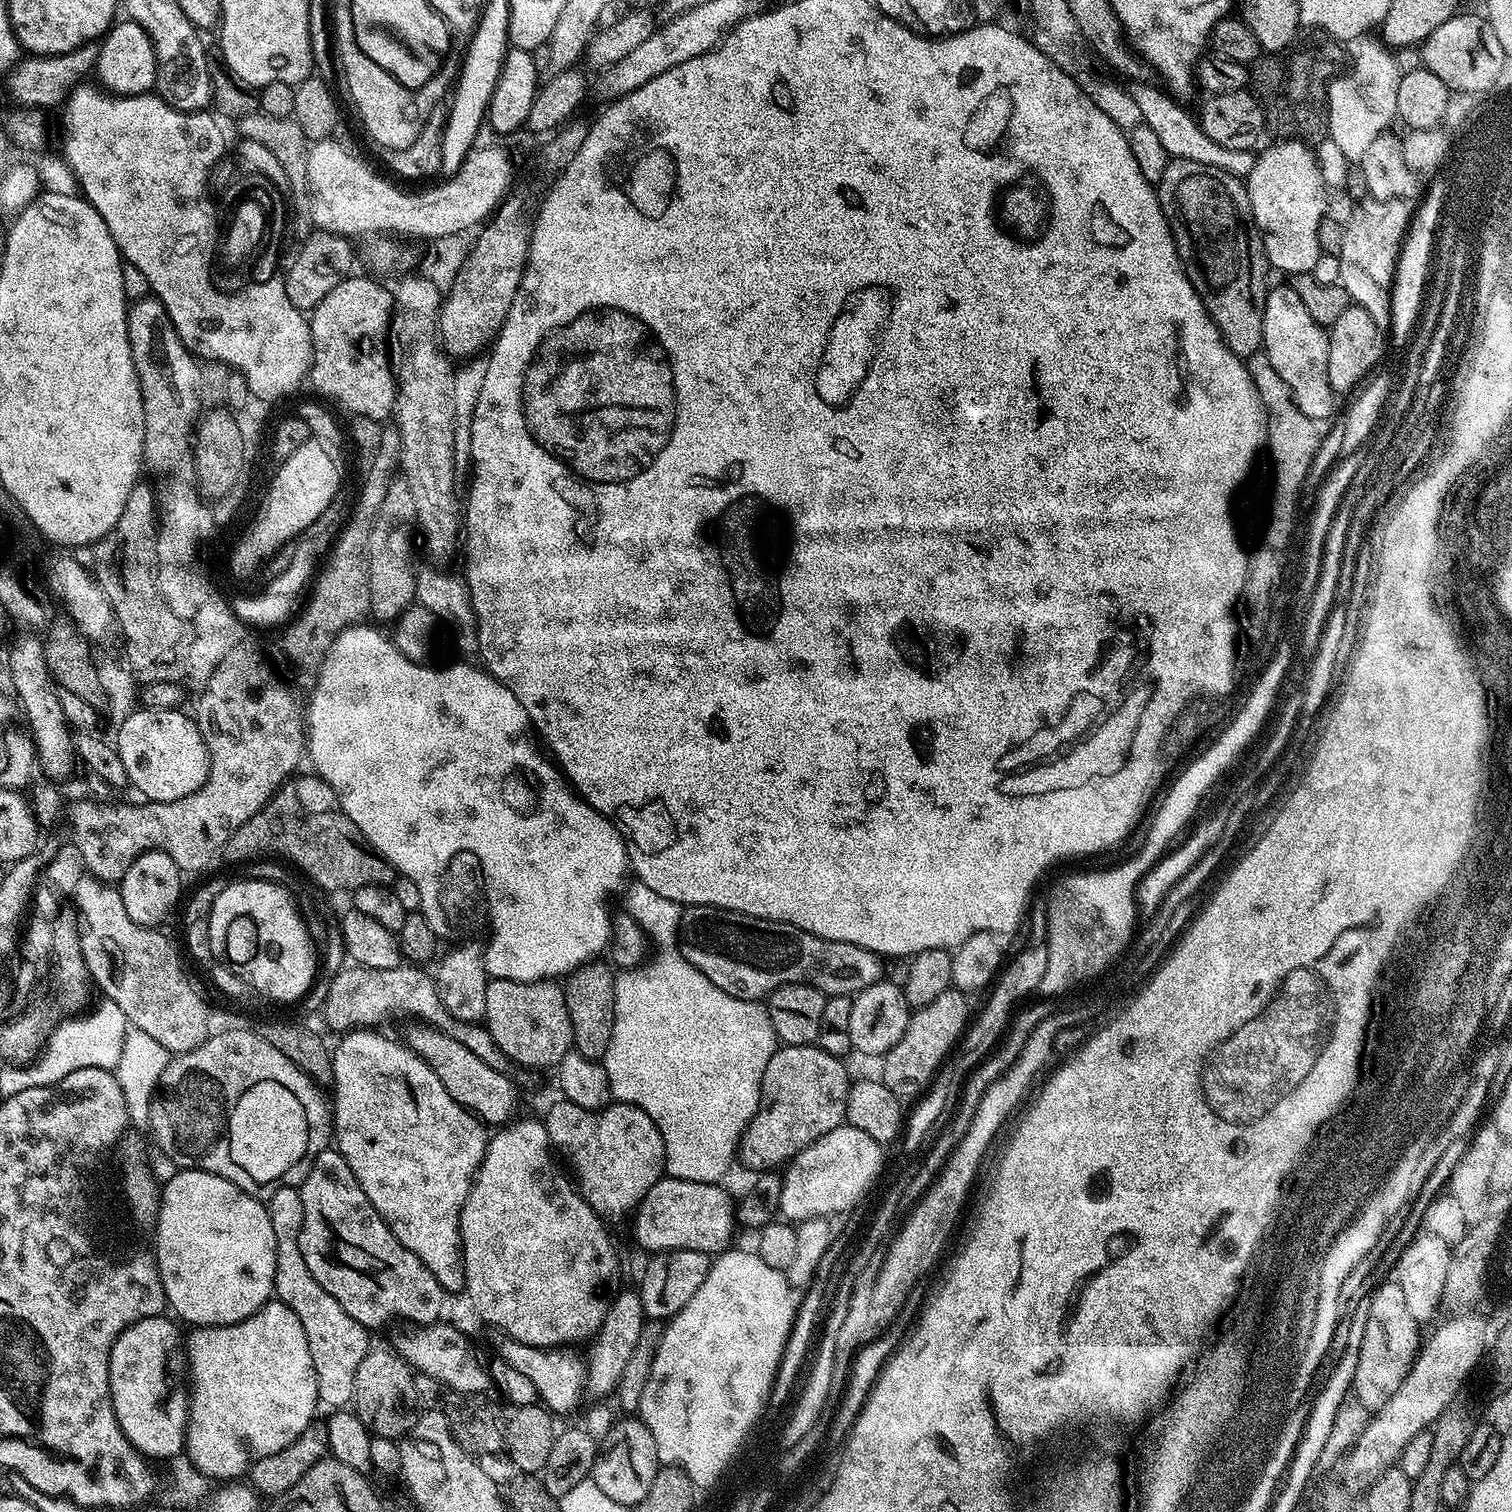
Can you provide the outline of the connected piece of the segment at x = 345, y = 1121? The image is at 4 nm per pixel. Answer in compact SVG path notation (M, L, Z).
M352 1030L341 1035L339 1040L340 1045L332 1052L332 1084L334 1089L336 1088L336 1100L334 1096L334 1147L342 1154L342 1158L346 1158L346 1166L350 1166L350 1170L354 1170L354 1178L358 1178L358 1186L362 1186L366 1198L370 1198L374 1210L378 1210L380 1217L388 1223L390 1230L398 1238L398 1242L402 1242L402 1246L406 1246L406 1250L413 1252L422 1262L422 1266L426 1266L426 1270L430 1270L430 1274L434 1274L434 1278L438 1278L445 1293L463 1293L465 1291L464 1250L460 1246L460 1215L472 1189L472 1182L476 1179L476 1174L480 1171L480 1164L484 1161L484 1151L488 1148L490 1139L489 1133L480 1117L469 1112L467 1108L463 1108L458 1102L454 1102L454 1098L450 1098L446 1086L442 1086L442 1082L438 1082L438 1074L434 1074L434 1070L430 1070L428 1063L416 1055L411 1048L401 1043L399 1039L396 1041L391 1040L388 1036L379 1036L376 1030Z

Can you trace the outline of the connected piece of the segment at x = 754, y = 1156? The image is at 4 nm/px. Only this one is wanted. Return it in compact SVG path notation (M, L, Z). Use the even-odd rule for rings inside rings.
M815 1043L777 1047L762 1074L760 1108L740 1135L739 1163L741 1160L756 1174L779 1169L815 1140L843 1125L850 1087L844 1063L841 1057L823 1052Z

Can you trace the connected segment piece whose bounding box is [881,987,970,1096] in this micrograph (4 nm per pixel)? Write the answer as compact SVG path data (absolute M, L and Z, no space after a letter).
M950 987L938 994L930 1006L917 1008L909 1015L906 1034L902 1034L893 1048L884 1053L888 1057L888 1065L881 1071L881 1075L891 1084L890 1091L899 1096L919 1095L929 1087L933 1077L940 1071L941 1064L948 1059L970 1023L968 1000L965 993Z

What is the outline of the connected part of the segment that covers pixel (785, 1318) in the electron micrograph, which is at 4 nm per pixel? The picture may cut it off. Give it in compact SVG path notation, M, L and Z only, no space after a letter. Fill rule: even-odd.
M725 1250L711 1261L708 1277L706 1282L702 1282L702 1286L698 1286L698 1294L694 1294L694 1298L690 1298L690 1302L686 1302L686 1306L682 1306L678 1315L667 1321L664 1337L660 1339L660 1345L656 1351L654 1366L650 1370L647 1382L644 1383L638 1409L639 1419L644 1422L650 1430L650 1434L654 1436L654 1442L657 1444L657 1456L663 1455L665 1460L675 1460L677 1463L684 1464L684 1467L692 1472L692 1476L695 1476L696 1480L700 1480L698 1488L701 1490L713 1487L723 1477L726 1471L725 1461L728 1460L729 1453L736 1449L737 1441L744 1436L745 1428L753 1428L761 1419L760 1407L763 1406L768 1392L770 1396L777 1383L777 1373L780 1371L780 1363L787 1346L788 1336L796 1321L798 1309L798 1300L792 1297L795 1296L794 1290L789 1287L788 1277L785 1273L774 1270L774 1266L766 1266L766 1262L762 1262L762 1258L756 1255L755 1251L732 1251Z

